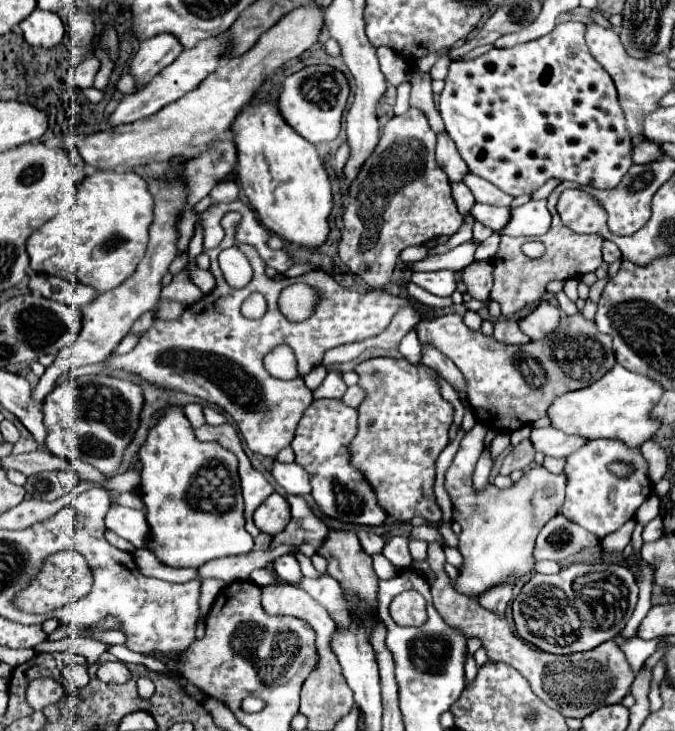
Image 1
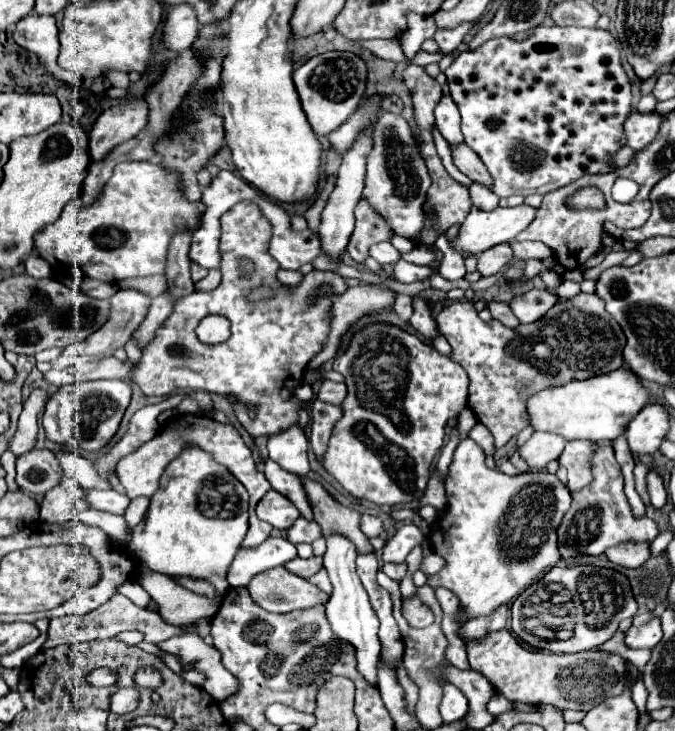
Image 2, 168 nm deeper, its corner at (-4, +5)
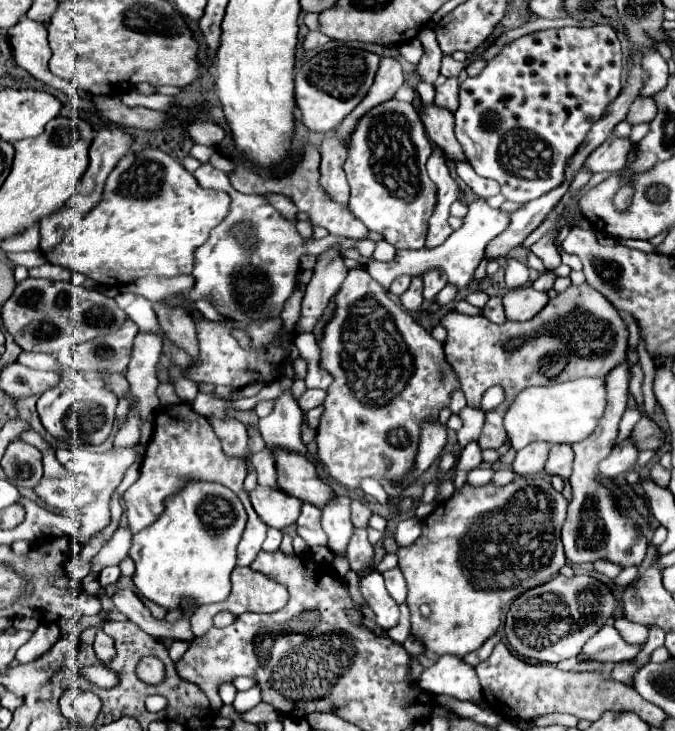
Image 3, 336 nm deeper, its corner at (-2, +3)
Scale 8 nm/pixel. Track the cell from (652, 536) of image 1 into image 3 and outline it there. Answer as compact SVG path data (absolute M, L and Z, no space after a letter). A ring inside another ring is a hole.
M629 362L617 364L607 376L605 376L605 390L607 390L607 408L603 418L599 420L595 432L585 438L583 442L573 444L575 462L573 462L573 474L569 476L571 488L573 488L573 500L569 502L567 520L563 526L563 546L565 556L569 562L581 564L581 562L593 562L593 560L609 560L621 568L629 566L641 566L647 550L647 540L635 526L635 522L617 508L615 496L597 482L597 464L605 456L609 456L613 442L617 438L617 428L623 412L627 410L627 396L629 396Z

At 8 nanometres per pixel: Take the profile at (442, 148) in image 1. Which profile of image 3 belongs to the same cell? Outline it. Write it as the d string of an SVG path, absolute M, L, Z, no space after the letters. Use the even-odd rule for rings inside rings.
M455 76L447 78L445 84L435 88L437 104L441 104L443 108L449 108L451 112L457 110L457 94L459 94L459 80Z

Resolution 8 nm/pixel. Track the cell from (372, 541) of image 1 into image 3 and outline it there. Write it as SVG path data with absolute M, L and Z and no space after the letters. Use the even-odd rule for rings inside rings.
M353 500L353 504L351 504L351 522L353 522L353 526L355 528L367 528L369 518L371 518L371 510L363 502Z

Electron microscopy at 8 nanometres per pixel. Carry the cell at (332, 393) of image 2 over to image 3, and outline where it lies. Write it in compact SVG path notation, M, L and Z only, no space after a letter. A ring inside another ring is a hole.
M305 390L305 392L299 396L297 404L299 404L299 408L301 408L303 412L307 412L307 410L323 404L323 400L325 400L325 390Z

